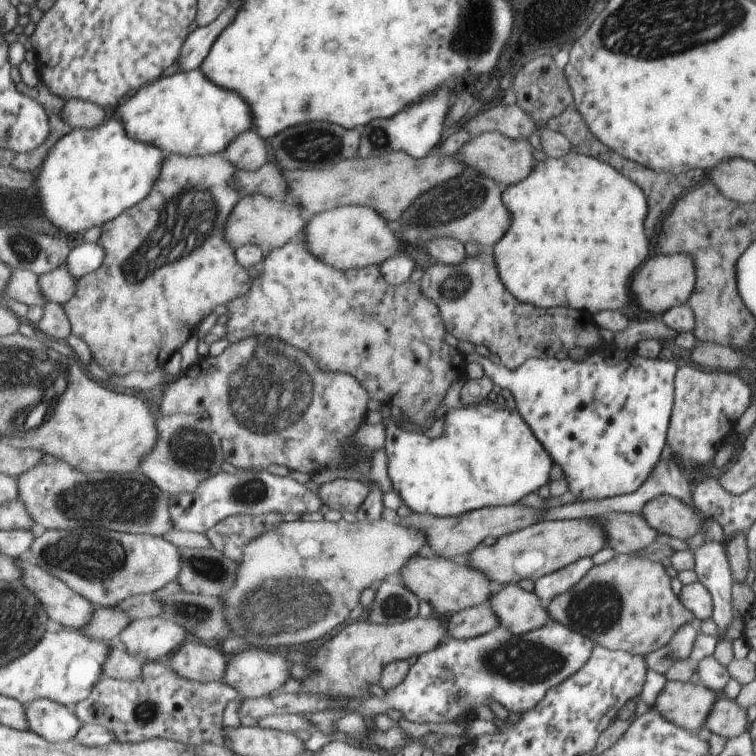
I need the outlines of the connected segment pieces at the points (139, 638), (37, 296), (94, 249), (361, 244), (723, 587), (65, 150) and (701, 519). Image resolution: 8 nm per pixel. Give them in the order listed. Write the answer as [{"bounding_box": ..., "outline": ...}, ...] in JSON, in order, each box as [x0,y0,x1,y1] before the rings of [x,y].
[{"bounding_box":[118,617,188,661],"outline":[[[162,617],[133,620],[118,637],[126,652],[142,661],[157,661],[168,656],[188,638],[186,628]]]},{"bounding_box":[6,269,44,306],"outline":[[[12,269],[12,276],[6,294],[13,300],[24,304],[43,306],[44,296],[42,296],[40,277],[34,272],[26,269]]]},{"bounding_box":[66,239,104,278],"outline":[[[77,239],[78,246],[72,246],[68,258],[66,258],[66,268],[70,270],[72,278],[82,278],[87,274],[98,270],[104,262],[104,248],[100,244],[84,242]]]},{"bounding_box":[302,206,400,270],"outline":[[[345,206],[327,209],[307,217],[302,230],[304,246],[316,260],[336,270],[354,270],[367,266],[379,266],[387,258],[399,253],[400,240],[386,218],[368,206]]]},{"bounding_box":[693,542,733,634],"outline":[[[705,542],[693,551],[694,572],[698,582],[706,586],[713,602],[711,619],[716,623],[718,634],[732,622],[732,584],[733,578],[726,546],[722,542]]]},{"bounding_box":[34,118,165,234],"outline":[[[112,118],[92,130],[75,128],[62,137],[35,172],[34,188],[38,188],[44,214],[52,224],[70,234],[83,234],[144,200],[154,189],[165,158],[160,148],[132,140],[122,120]]]},{"bounding_box":[641,495,706,540],"outline":[[[670,495],[652,498],[642,506],[641,513],[659,535],[667,534],[669,538],[686,540],[706,526],[706,518],[697,508],[686,506]]]}]

